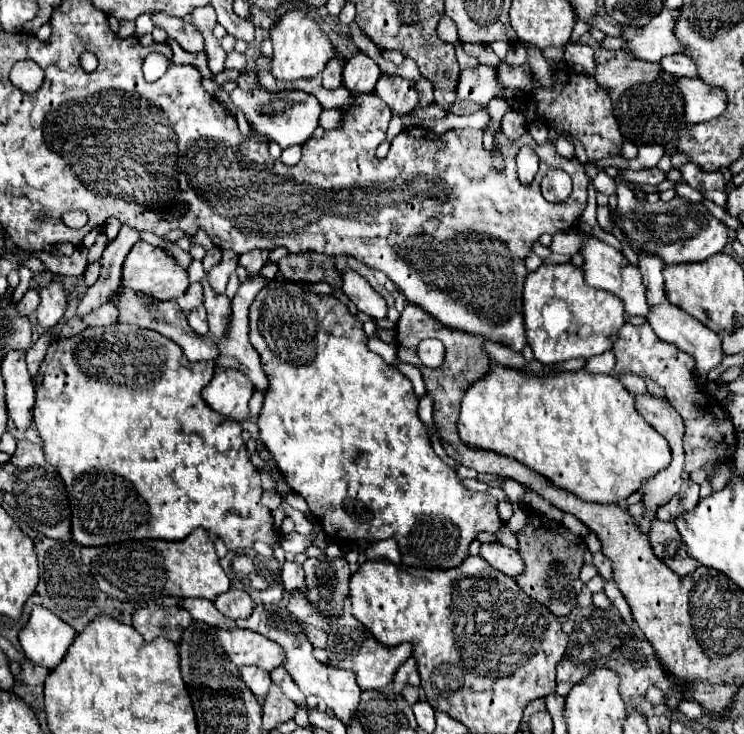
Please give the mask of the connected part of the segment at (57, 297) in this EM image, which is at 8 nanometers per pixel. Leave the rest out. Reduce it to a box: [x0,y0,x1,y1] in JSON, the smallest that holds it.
[38,282,66,328]

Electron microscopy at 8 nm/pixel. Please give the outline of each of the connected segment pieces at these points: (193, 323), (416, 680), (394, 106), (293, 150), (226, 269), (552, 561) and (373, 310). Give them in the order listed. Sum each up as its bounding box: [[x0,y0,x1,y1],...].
[[188,306,208,334],[394,658,420,696],[376,74,418,116],[280,146,300,166],[208,252,238,294],[516,516,586,618],[342,268,386,318]]

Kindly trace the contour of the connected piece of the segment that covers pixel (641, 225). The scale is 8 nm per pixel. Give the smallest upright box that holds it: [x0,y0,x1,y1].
[610,182,728,264]

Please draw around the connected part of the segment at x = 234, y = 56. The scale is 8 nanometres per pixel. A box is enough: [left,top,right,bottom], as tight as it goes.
[224,50,246,70]

